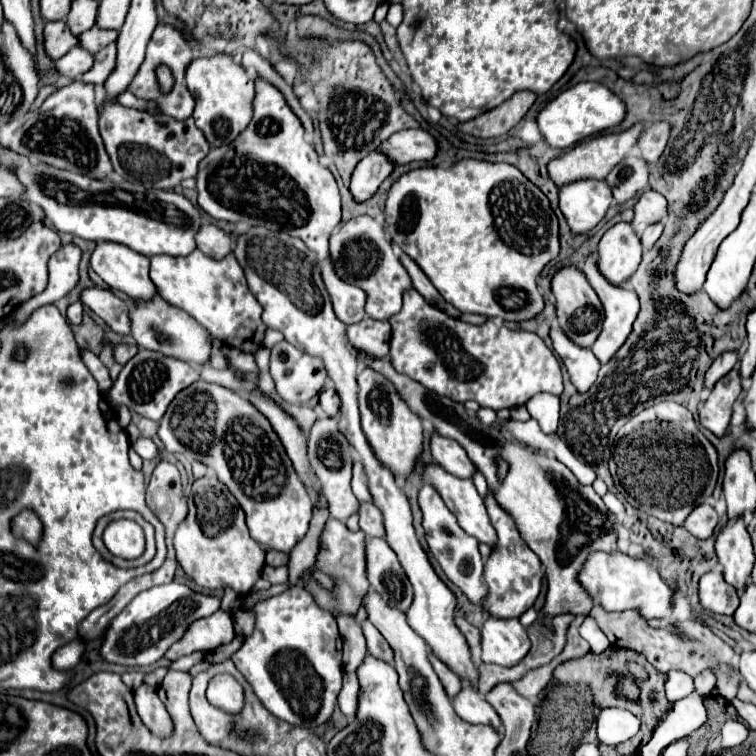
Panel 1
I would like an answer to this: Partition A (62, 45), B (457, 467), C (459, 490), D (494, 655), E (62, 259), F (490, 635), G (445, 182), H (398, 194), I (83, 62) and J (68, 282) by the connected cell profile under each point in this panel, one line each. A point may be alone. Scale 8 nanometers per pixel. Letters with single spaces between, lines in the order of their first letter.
A
B
C
D F
E J
G H
I

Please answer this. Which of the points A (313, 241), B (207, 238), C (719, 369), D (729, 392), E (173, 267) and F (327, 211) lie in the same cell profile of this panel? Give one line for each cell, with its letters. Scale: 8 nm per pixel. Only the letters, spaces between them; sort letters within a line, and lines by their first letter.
A F
B
C
D
E

